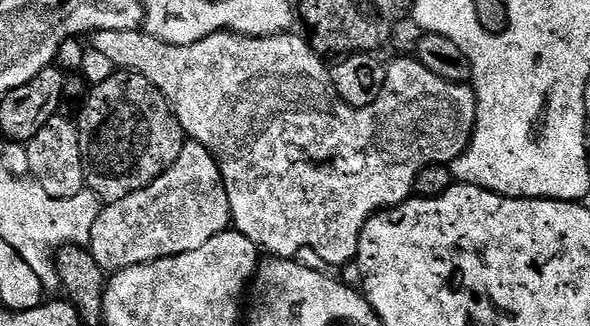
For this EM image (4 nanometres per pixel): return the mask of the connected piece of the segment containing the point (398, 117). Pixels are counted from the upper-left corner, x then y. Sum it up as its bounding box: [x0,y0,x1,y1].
[90,29,476,267]

